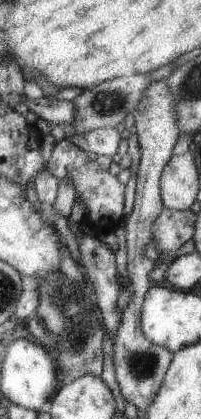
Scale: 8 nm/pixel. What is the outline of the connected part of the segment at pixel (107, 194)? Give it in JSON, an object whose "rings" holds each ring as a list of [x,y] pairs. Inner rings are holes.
{"rings":[[[69,138],[56,143],[47,168],[62,181],[67,179],[75,183],[78,196],[85,204],[85,224],[93,233],[107,234],[114,231],[125,216],[125,184],[117,180],[117,176],[109,174],[109,166],[115,158],[105,155],[93,155],[83,150]]]}

